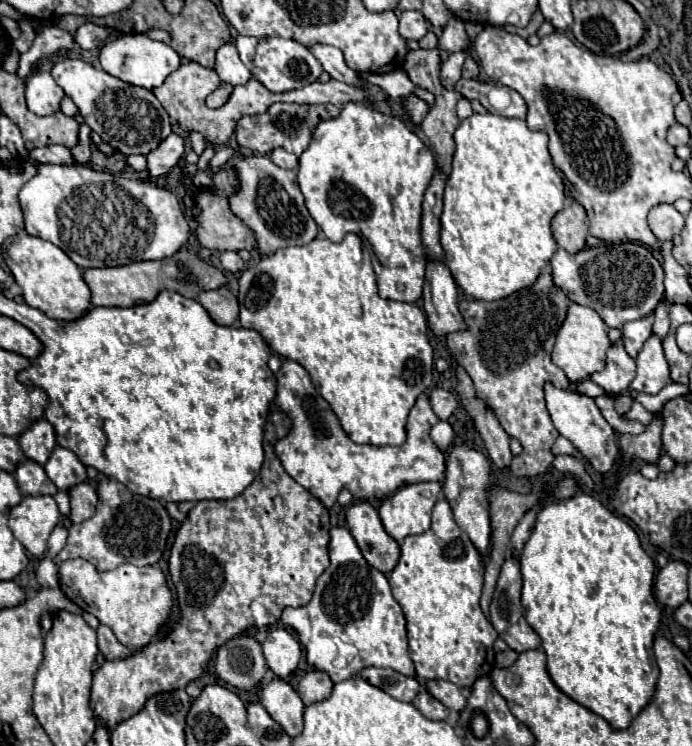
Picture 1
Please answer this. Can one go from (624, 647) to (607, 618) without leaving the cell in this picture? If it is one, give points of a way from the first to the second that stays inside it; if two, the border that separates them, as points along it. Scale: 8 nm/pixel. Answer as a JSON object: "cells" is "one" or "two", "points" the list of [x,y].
{"cells":"one","points":[[625,637],[609,628],[602,622]]}

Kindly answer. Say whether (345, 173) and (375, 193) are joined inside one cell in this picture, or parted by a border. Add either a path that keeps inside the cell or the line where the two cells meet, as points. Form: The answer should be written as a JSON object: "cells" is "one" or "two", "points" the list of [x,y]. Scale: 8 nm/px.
{"cells":"one","points":[[360,182]]}

